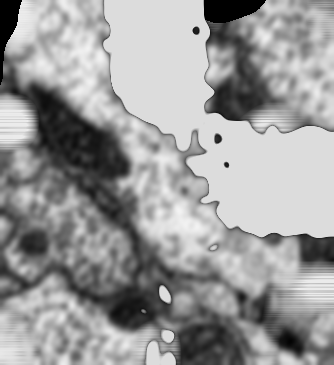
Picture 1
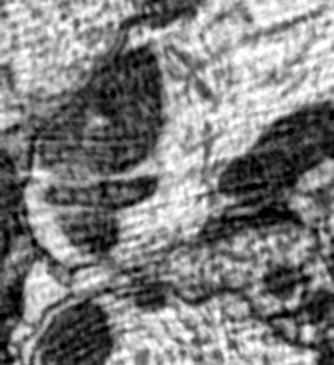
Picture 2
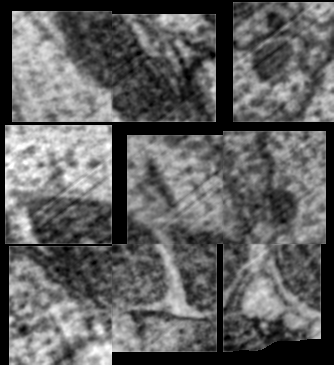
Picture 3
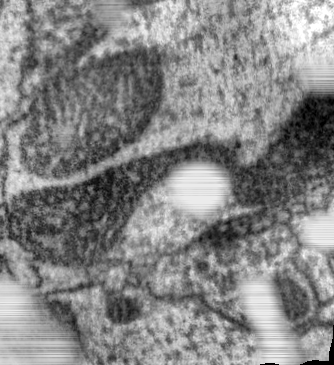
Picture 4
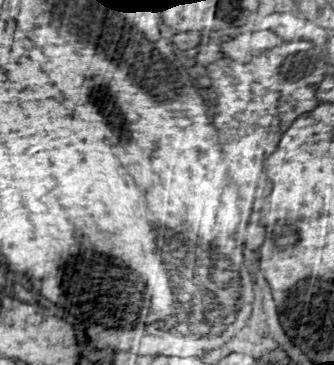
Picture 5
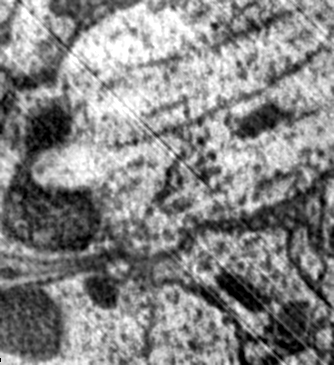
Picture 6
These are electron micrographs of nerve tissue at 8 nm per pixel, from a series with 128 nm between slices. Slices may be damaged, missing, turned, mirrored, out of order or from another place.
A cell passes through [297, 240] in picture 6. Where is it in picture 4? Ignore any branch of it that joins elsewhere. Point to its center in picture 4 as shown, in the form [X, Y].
[311, 259]

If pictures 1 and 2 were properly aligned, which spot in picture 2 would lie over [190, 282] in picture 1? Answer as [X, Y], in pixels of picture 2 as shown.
[118, 274]

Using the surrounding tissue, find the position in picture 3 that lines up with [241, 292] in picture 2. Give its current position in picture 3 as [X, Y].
[282, 101]

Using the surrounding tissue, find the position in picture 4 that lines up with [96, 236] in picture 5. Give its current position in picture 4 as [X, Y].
[122, 112]

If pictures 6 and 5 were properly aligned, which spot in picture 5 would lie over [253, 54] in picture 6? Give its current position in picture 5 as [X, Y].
[35, 101]

